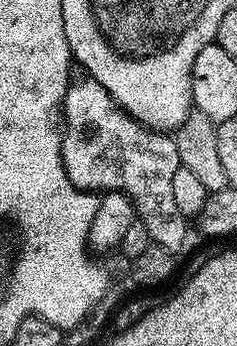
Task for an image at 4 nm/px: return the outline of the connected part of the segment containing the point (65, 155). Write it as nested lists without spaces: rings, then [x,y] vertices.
[[[87,77],[68,87],[62,100],[62,115],[63,111],[68,132],[63,132],[60,141],[60,160],[68,180],[79,191],[120,191],[131,201],[137,220],[148,230],[149,240],[167,251],[179,252],[190,223],[174,205],[174,173],[181,167],[175,138],[144,126],[120,107],[98,81]]]

